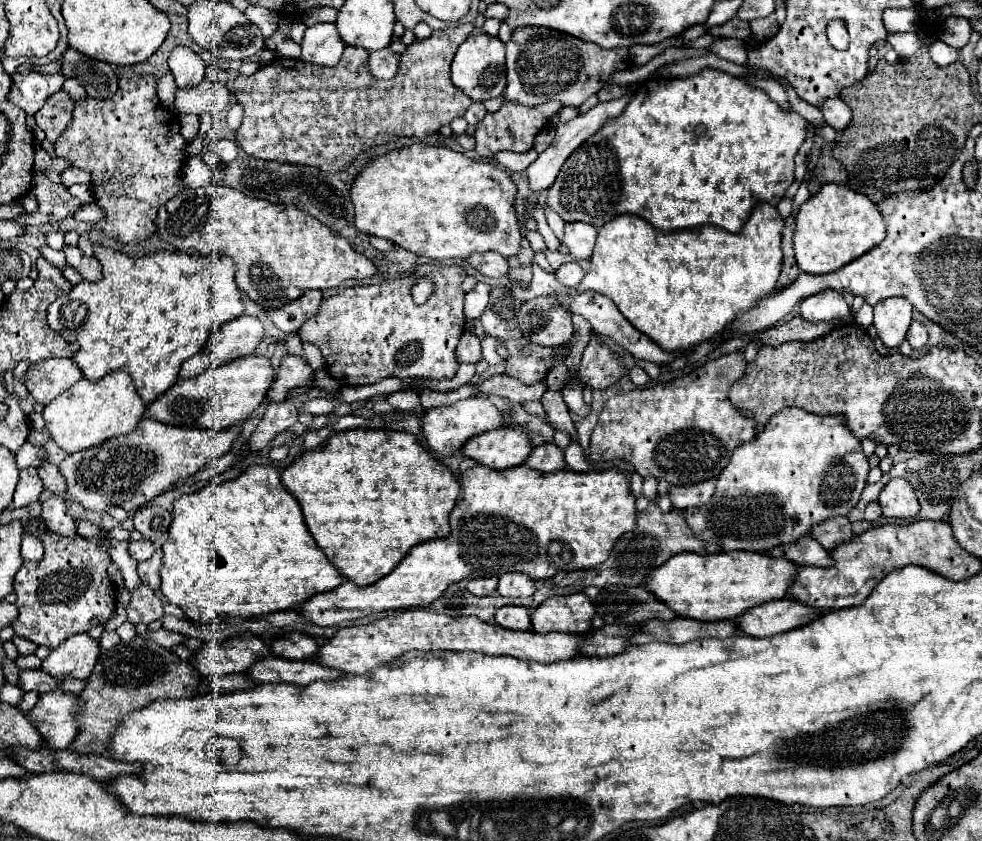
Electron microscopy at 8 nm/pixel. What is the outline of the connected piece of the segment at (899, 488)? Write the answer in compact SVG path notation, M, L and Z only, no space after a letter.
M902 477L890 479L886 483L886 487L878 497L878 503L882 507L884 517L910 519L910 517L916 517L920 511L920 503L916 499L912 485Z

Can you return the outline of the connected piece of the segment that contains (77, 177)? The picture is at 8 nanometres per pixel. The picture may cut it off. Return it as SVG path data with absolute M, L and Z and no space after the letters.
M70 167L70 169L66 169L66 171L60 173L60 183L62 183L64 187L70 187L70 185L74 185L74 183L90 183L90 173Z

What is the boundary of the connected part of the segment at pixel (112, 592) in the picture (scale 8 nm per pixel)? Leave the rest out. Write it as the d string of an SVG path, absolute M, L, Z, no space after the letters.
M30 523L28 531L32 535L36 535L38 539L42 539L44 557L38 563L24 561L24 565L20 567L20 571L14 577L14 591L18 595L16 607L18 607L20 615L12 623L12 629L16 631L16 635L30 639L36 645L46 645L50 649L56 649L68 637L88 631L100 623L106 623L112 617L114 607L116 607L116 587L112 585L112 581L108 579L108 573L106 573L106 569L110 565L110 557L100 549L100 539L86 539L80 535L62 537L62 535L56 535L50 531L44 531L42 535L38 535L36 523Z

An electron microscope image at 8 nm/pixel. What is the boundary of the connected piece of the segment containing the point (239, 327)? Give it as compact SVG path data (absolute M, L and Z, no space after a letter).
M240 315L234 321L222 325L206 343L204 351L214 353L222 363L234 361L244 355L252 355L264 337L264 325L258 317Z

